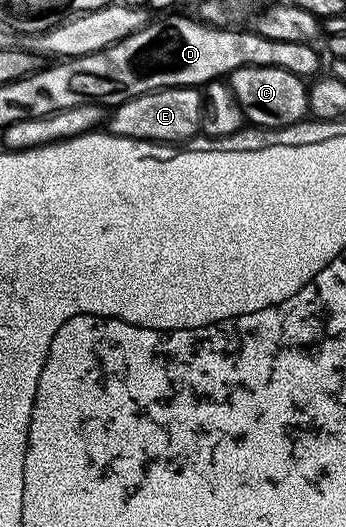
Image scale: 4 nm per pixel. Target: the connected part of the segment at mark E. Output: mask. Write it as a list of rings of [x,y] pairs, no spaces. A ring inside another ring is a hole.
[[[196,87],[167,88],[158,92],[149,92],[147,95],[139,95],[116,105],[112,116],[110,113],[107,126],[110,133],[115,136],[147,140],[153,143],[183,144],[200,133],[201,100],[202,93]]]

